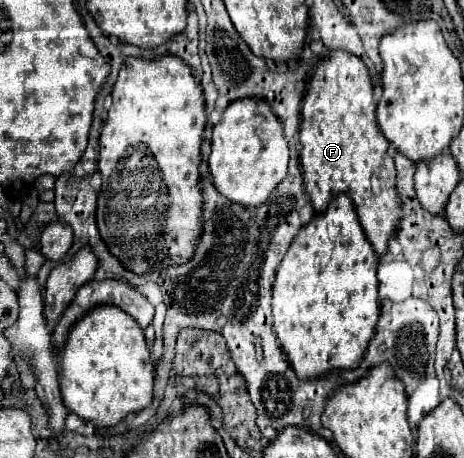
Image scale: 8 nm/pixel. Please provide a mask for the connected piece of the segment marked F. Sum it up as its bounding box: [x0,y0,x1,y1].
[300,50,402,256]

